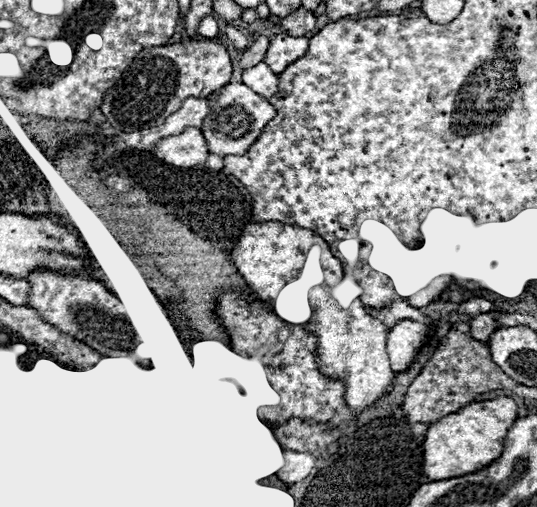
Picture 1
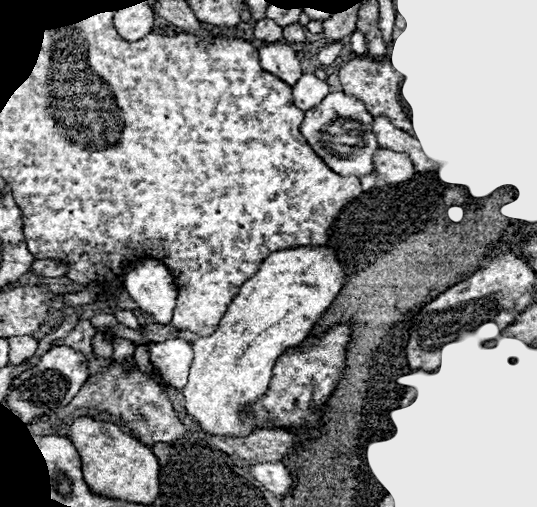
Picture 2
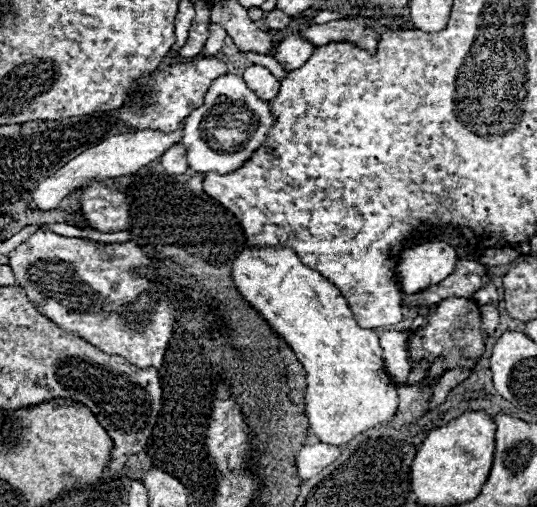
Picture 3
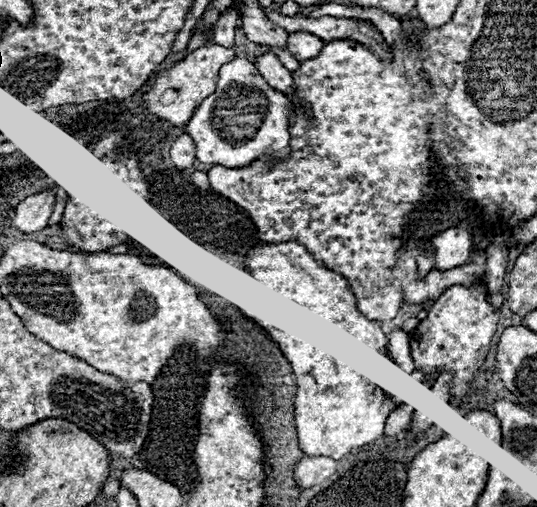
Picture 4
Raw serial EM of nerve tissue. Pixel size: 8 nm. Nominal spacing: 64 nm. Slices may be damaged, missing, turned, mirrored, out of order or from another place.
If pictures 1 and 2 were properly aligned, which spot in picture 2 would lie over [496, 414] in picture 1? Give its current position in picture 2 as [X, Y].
[90, 437]

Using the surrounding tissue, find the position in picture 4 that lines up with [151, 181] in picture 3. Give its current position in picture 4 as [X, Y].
[160, 169]

